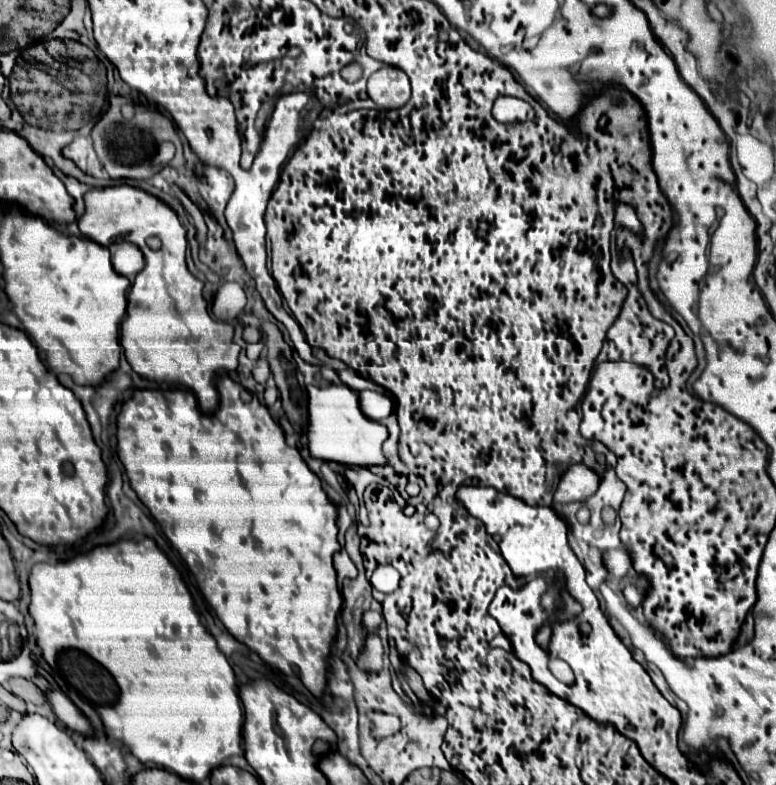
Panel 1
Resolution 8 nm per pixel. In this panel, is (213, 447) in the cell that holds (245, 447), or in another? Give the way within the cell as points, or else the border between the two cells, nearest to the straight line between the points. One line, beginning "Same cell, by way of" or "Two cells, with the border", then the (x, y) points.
Same cell, by way of (229, 447)

